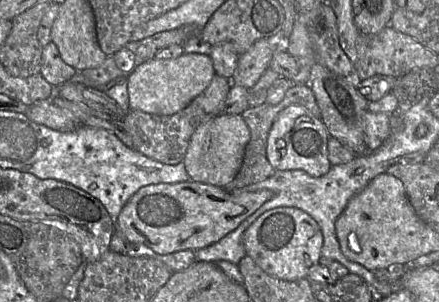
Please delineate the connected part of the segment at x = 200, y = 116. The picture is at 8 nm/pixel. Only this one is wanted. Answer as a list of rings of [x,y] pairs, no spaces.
[[[215,75],[201,94],[173,115],[155,115],[139,110],[129,110],[123,115],[123,123],[132,138],[133,150],[168,165],[183,162],[193,132],[199,125],[223,112],[231,86],[231,80]]]

